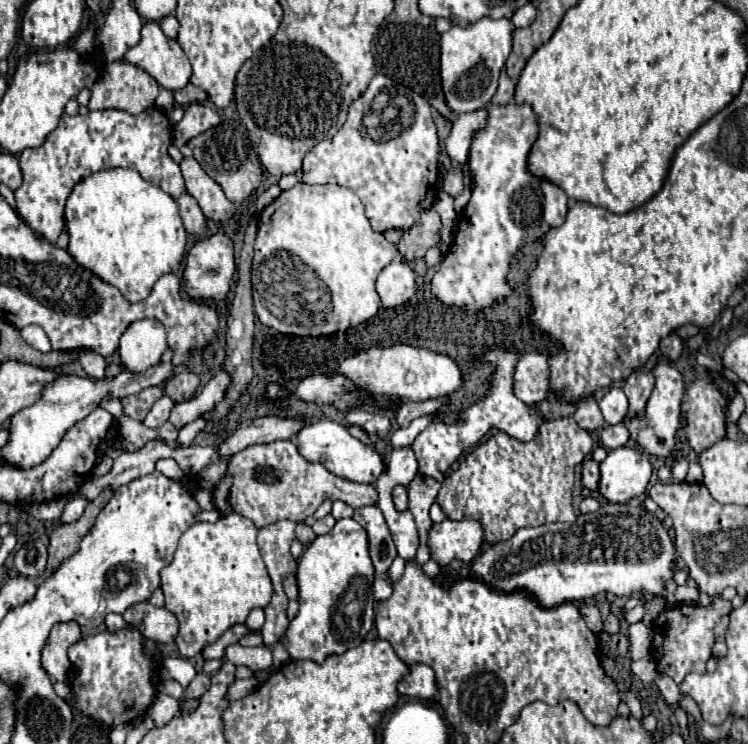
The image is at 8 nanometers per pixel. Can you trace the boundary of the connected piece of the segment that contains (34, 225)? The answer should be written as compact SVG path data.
M103 109L103 111L89 111L87 115L61 115L59 125L47 135L41 147L37 149L25 149L19 155L19 165L23 171L23 185L15 189L15 211L17 215L29 225L31 231L35 231L39 237L45 241L53 243L65 229L63 223L63 207L67 201L67 195L71 193L71 187L83 179L85 175L91 175L101 169L113 169L113 167L135 167L135 171L145 179L151 181L153 185L159 185L165 193L169 193L173 199L179 199L181 187L185 189L181 169L179 165L167 155L167 147L171 145L171 123L167 115L159 109L149 109L139 115L131 115L127 111L119 109Z

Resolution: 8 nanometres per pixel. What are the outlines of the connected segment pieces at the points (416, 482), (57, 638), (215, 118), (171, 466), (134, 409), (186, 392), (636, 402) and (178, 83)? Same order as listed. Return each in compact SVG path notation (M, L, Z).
M417 475L405 487L407 487L407 495L409 495L409 511L415 517L415 523L417 523L417 529L419 529L419 539L421 539L421 547L417 549L413 563L423 565L425 561L431 559L429 557L429 547L427 547L427 531L431 527L429 507L435 503L435 497L439 493L441 483L435 481L433 477Z
M75 621L59 623L51 629L45 647L43 647L43 669L57 681L69 683L71 679L71 661L67 649L81 639L79 625Z
M191 103L185 109L185 117L173 125L173 145L183 147L189 139L201 135L203 131L221 123L221 115L203 103Z
M159 459L155 469L161 471L163 475L167 475L169 479L187 479L187 475L183 475L183 471L179 469L175 459Z
M151 387L151 389L145 389L141 391L139 395L129 395L129 397L123 397L121 399L121 405L123 405L123 413L131 419L137 419L137 421L143 421L145 415L151 411L153 403L163 397L163 389L161 387Z
M181 371L167 379L165 383L165 395L171 397L173 403L183 403L189 401L199 387L199 377L191 371Z
M635 371L625 379L623 391L629 397L629 417L643 413L643 407L655 384L655 376L651 371Z
M147 21L141 31L141 41L125 59L149 73L161 87L179 91L189 83L191 63L177 41L171 41L155 21Z

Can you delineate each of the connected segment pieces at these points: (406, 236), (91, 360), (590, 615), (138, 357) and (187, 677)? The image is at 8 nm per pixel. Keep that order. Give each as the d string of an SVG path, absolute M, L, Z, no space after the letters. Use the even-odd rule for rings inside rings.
M429 209L421 215L419 223L411 227L409 231L403 233L401 241L397 243L399 255L411 263L417 259L423 259L427 249L439 243L439 229L441 229L441 219L435 209Z
M83 349L83 351L79 351L79 361L81 361L81 365L83 365L83 369L87 371L89 377L101 379L105 375L107 359L101 357L99 353L95 353L91 349Z
M585 603L585 605L581 607L581 615L583 615L583 619L585 619L587 627L589 627L593 633L601 633L601 631L603 631L601 613L599 613L599 609L597 609L595 605L591 605L591 603Z
M141 319L127 327L121 337L119 355L123 369L141 373L159 363L167 349L167 331L157 319Z
M165 657L159 667L161 679L175 679L181 685L187 685L195 677L195 669L187 659L181 657Z

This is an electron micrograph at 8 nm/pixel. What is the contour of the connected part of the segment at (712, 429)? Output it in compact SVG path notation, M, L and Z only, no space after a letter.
M695 379L685 391L683 415L687 417L687 441L701 453L725 437L725 395L705 379Z

